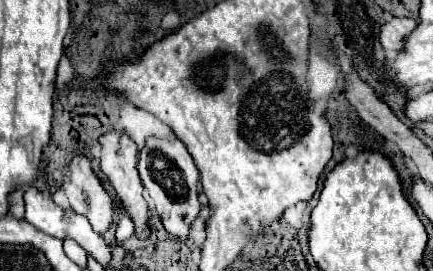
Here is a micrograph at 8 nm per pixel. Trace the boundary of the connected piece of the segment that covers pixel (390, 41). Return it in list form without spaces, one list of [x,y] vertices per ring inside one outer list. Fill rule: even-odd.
[[[392,17],[388,23],[382,25],[380,31],[380,43],[384,49],[392,51],[400,51],[404,49],[404,41],[408,37],[408,33],[412,33],[412,29],[416,29],[416,21],[414,19],[404,19],[404,17]]]

